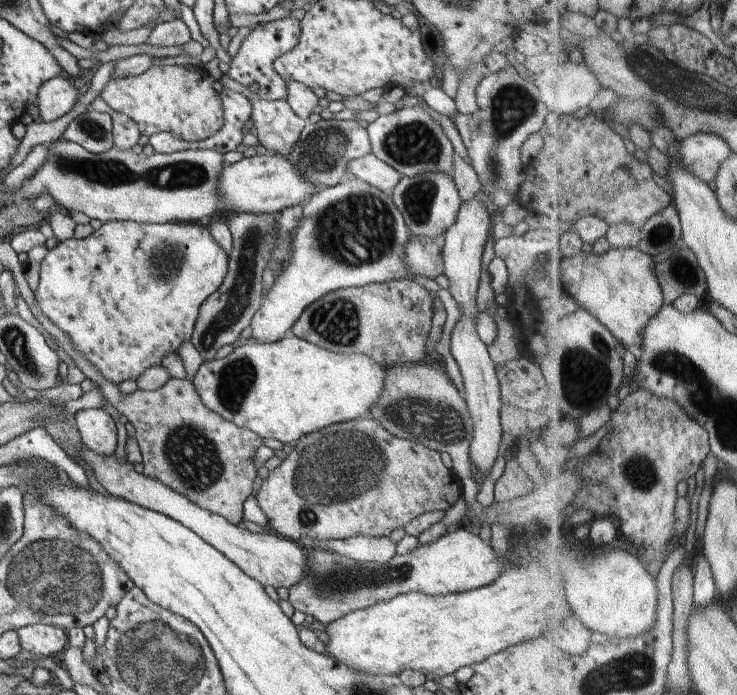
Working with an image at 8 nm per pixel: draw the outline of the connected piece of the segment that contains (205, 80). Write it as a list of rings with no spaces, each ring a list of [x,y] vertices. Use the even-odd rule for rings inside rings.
[[[152,65],[139,75],[110,79],[100,96],[114,111],[132,118],[142,136],[165,132],[197,143],[214,136],[225,121],[222,99],[214,89],[214,81],[203,67],[189,70],[176,65]]]

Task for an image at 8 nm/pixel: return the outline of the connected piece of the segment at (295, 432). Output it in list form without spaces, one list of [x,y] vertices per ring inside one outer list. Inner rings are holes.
[[[288,335],[276,342],[256,340],[237,343],[232,353],[222,359],[211,359],[199,366],[193,378],[194,388],[201,401],[216,414],[237,427],[250,429],[262,438],[276,438],[283,444],[294,444],[303,436],[321,428],[368,416],[371,406],[383,393],[386,367],[369,356],[338,354],[320,348],[296,335]]]

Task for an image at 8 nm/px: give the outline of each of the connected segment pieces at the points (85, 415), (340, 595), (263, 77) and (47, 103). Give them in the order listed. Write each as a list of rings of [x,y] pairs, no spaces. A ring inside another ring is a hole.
[[[82,409],[74,417],[82,443],[101,455],[114,453],[117,441],[116,424],[104,409]]]
[[[460,527],[449,530],[445,535],[442,535],[441,537],[438,538],[438,540],[432,541],[431,543],[426,543],[426,544],[419,543],[419,545],[414,550],[412,550],[410,554],[401,555],[396,553],[392,558],[390,558],[390,560],[388,560],[386,564],[353,560],[352,557],[331,551],[330,549],[325,549],[324,547],[309,548],[309,549],[305,549],[304,552],[307,558],[305,560],[305,576],[302,575],[300,577],[300,580],[289,588],[288,601],[290,604],[292,604],[292,606],[296,610],[300,610],[300,612],[303,612],[304,614],[312,614],[315,620],[319,620],[320,622],[322,622],[322,624],[326,624],[326,625],[330,624],[331,622],[334,622],[335,620],[338,620],[340,617],[346,616],[348,613],[353,613],[354,611],[371,607],[373,604],[376,604],[377,602],[387,601],[393,599],[395,596],[404,593],[424,593],[427,595],[449,595],[454,593],[463,593],[464,591],[471,591],[480,587],[488,586],[489,584],[492,584],[492,581],[498,578],[502,574],[502,572],[504,572],[504,570],[510,566],[510,562],[511,562],[509,560],[509,554],[507,555],[507,557],[499,558],[492,551],[492,547],[490,546],[490,543],[485,544],[477,534],[470,532],[468,529],[460,528]]]
[[[286,17],[264,23],[264,26],[258,26],[252,29],[250,34],[246,36],[238,50],[238,53],[233,57],[234,60],[230,64],[230,75],[236,82],[240,82],[246,87],[254,86],[254,92],[262,99],[269,101],[284,101],[288,96],[287,82],[274,70],[274,63],[278,57],[290,52],[297,44],[301,35],[301,26],[299,19]]]
[[[60,74],[42,83],[37,90],[37,106],[42,120],[50,122],[67,113],[77,100],[73,80]]]

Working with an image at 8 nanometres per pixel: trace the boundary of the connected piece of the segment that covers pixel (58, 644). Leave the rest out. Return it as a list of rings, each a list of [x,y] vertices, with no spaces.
[[[36,623],[17,630],[22,652],[28,651],[38,656],[54,657],[66,646],[66,630],[56,625]]]

